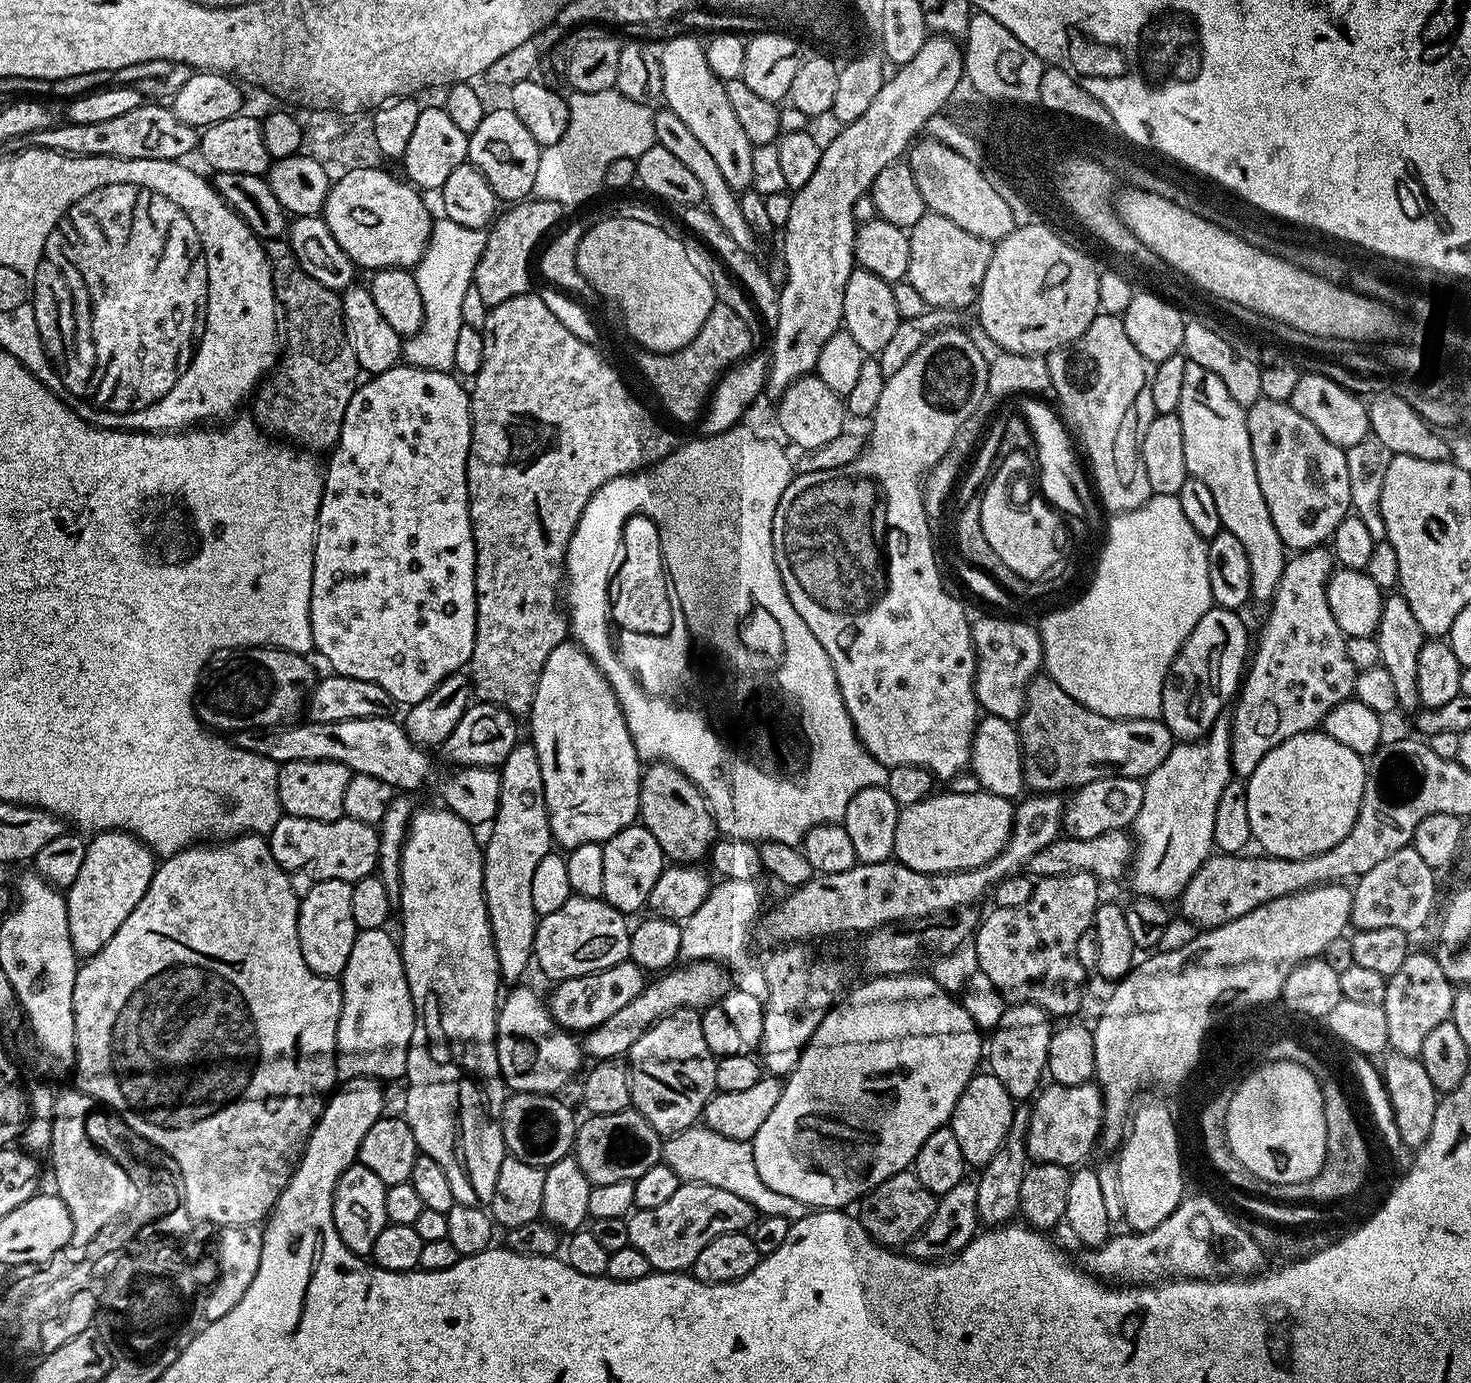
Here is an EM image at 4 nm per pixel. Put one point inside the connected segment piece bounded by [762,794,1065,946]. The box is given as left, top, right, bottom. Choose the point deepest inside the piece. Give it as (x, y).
(868, 896)

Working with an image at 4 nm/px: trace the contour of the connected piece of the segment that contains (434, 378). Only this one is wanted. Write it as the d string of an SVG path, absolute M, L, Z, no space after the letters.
M401 362L395 368L377 376L369 375L350 398L350 406L346 406L340 436L336 440L335 448L331 449L329 456L332 457L329 458L328 468L326 464L326 471L323 473L324 493L320 499L316 523L312 589L308 607L312 643L315 651L324 655L325 662L332 667L329 669L335 675L374 682L382 686L397 705L411 706L422 702L422 698L426 698L426 694L430 694L430 690L437 688L445 678L461 671L471 661L474 650L476 547L468 509L468 451L472 437L472 402L469 389L465 385L463 388L459 382L461 383L451 371L415 368L407 362Z

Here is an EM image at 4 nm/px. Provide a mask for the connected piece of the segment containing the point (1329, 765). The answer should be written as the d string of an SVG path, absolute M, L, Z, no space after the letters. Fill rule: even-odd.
M1322 730L1286 738L1286 742L1274 746L1274 750L1258 762L1254 774L1246 777L1246 810L1250 810L1253 841L1257 845L1260 843L1267 855L1278 858L1306 858L1330 850L1330 846L1338 846L1338 842L1350 834L1358 818L1367 777L1365 757L1354 754L1354 750L1350 750L1350 746L1342 746L1342 742L1334 742L1334 738Z

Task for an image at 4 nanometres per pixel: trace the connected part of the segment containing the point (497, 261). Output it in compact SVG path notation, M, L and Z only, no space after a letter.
M535 198L513 203L509 208L512 209L505 216L503 213L495 221L488 237L488 245L482 250L480 261L476 267L474 292L475 295L477 292L485 300L485 305L488 306L501 304L529 291L528 267L531 264L533 267L534 253L541 247L545 237L565 219L563 216L564 211L566 211L565 205L559 204L556 200L538 200Z

